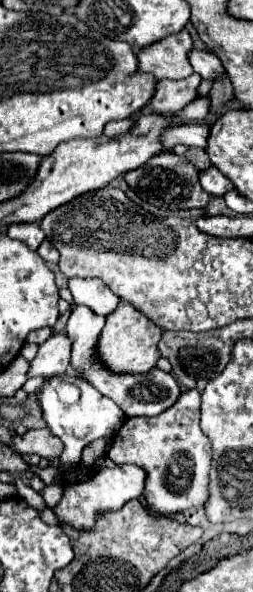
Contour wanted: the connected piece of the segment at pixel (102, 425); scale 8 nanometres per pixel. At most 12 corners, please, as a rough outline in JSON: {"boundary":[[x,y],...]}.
{"boundary":[[76,374],[38,392],[48,428],[64,442],[60,472],[82,448],[112,438],[124,412]]}

